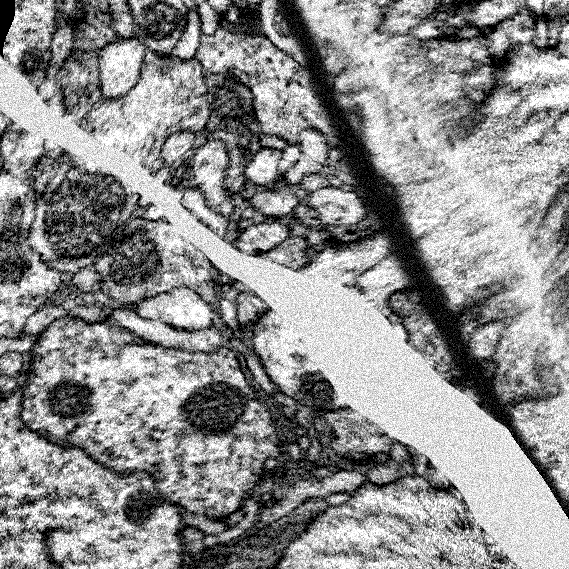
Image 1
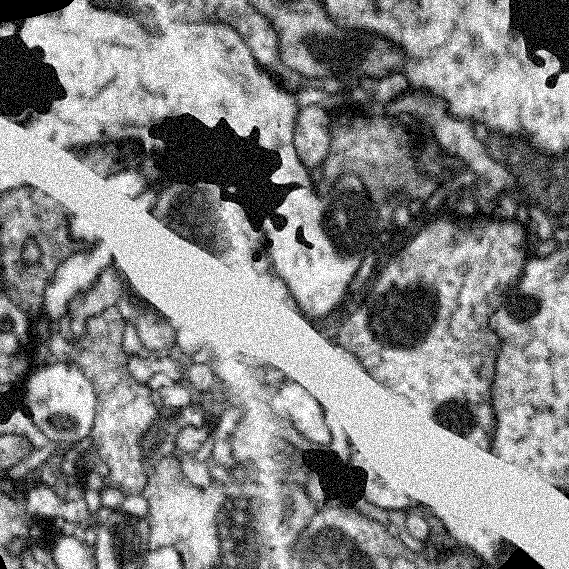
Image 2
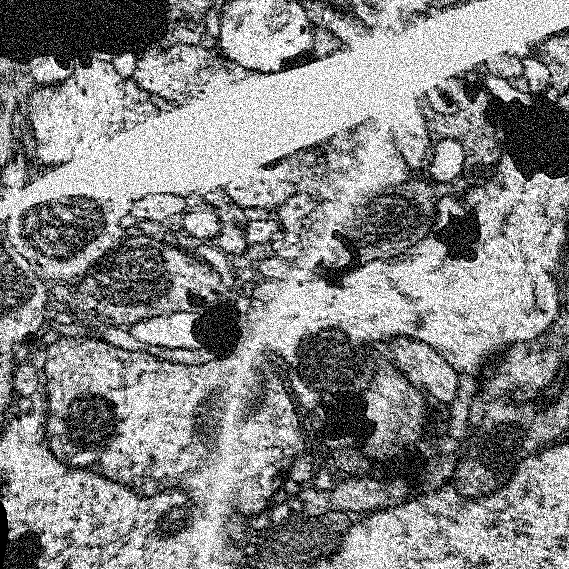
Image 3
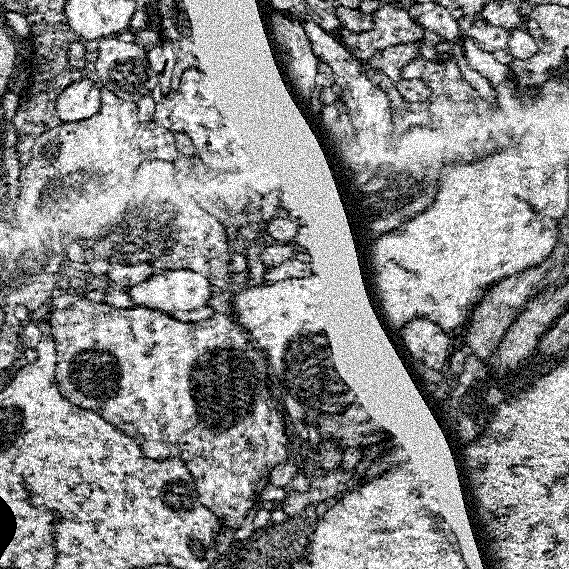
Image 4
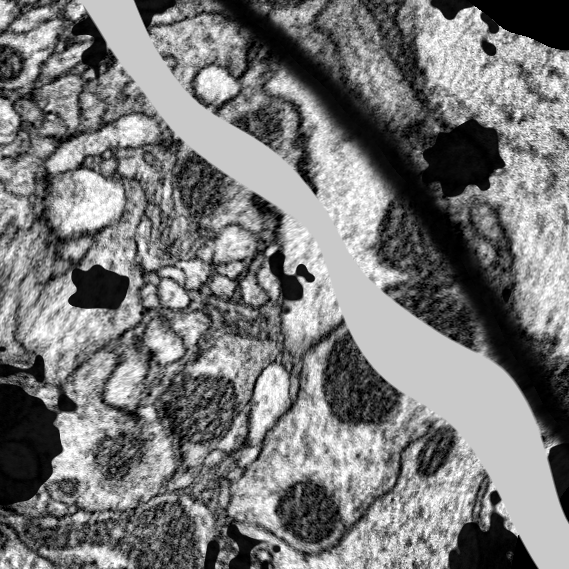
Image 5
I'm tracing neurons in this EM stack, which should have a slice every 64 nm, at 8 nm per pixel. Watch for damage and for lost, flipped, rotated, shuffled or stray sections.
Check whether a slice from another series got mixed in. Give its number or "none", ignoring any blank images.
none

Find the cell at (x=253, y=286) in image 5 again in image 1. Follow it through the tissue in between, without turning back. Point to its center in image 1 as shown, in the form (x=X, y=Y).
(x=260, y=239)

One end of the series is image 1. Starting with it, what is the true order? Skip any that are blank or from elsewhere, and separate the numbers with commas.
1, 2, 3, 4, 5

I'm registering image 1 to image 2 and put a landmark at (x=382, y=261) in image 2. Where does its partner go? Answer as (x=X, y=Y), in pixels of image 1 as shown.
(x=274, y=409)

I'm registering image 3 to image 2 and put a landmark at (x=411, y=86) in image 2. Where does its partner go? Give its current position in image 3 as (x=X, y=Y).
(x=432, y=488)

